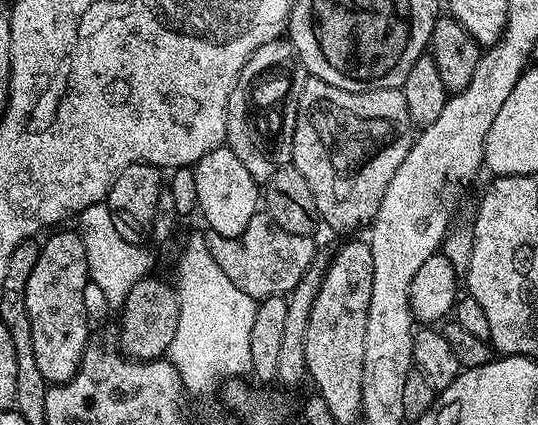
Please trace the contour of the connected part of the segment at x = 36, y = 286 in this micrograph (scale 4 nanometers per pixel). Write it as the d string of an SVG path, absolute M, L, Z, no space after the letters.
M53 231L46 241L43 241L41 250L39 251L39 259L35 259L35 267L31 271L31 279L27 279L27 291L25 292L25 302L27 303L27 315L31 319L31 339L35 347L35 363L39 363L39 372L43 374L43 379L47 383L56 383L58 381L70 381L75 375L75 371L79 367L79 363L83 359L83 351L89 342L89 334L91 326L89 326L89 313L85 310L85 288L90 288L91 282L89 280L89 268L87 267L87 251L83 247L83 239L80 232L73 231L73 233L57 233L61 231Z

